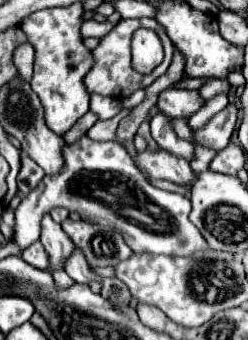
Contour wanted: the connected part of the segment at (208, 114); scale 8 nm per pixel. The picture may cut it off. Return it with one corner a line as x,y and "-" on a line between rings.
216,96
216,98
208,100
208,102
206,102
194,116
188,118
188,126
190,126
192,130
202,128
202,126
208,124
208,120
210,120
216,112
220,112
226,104
228,104
228,96

